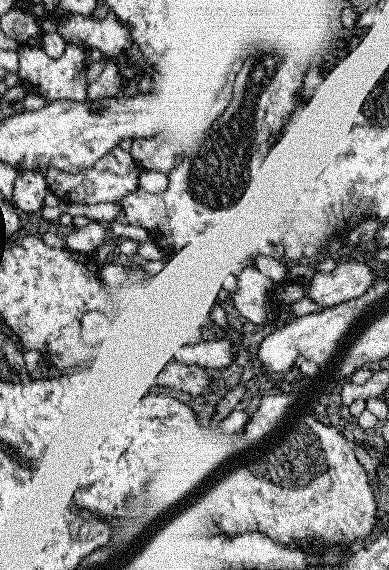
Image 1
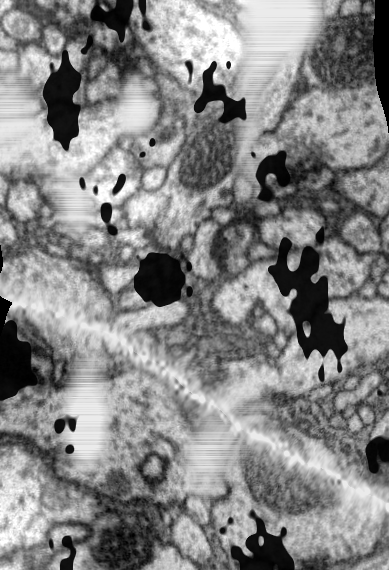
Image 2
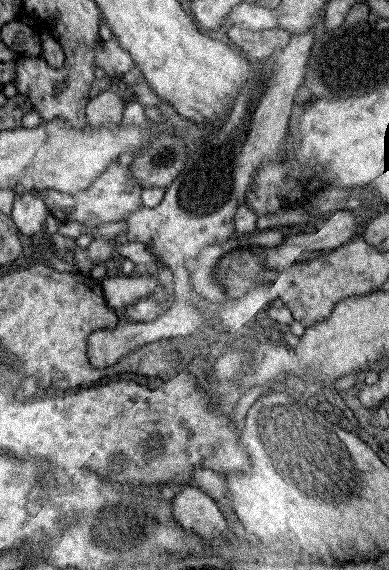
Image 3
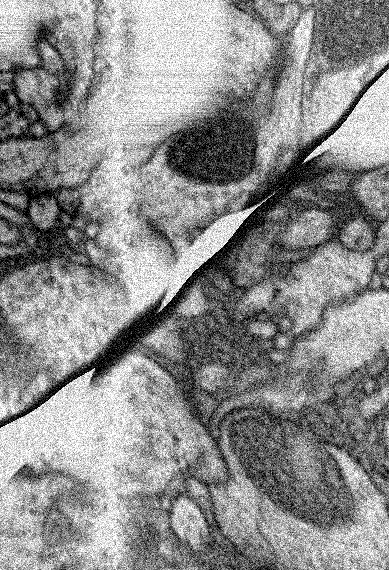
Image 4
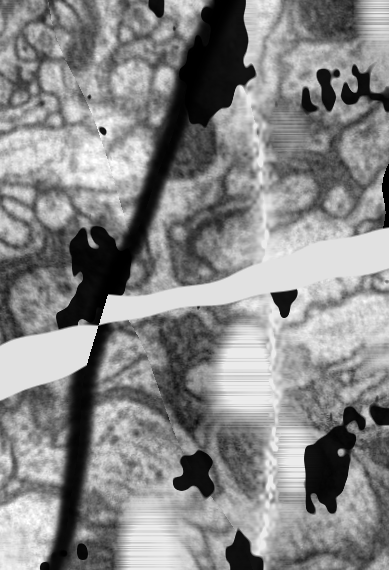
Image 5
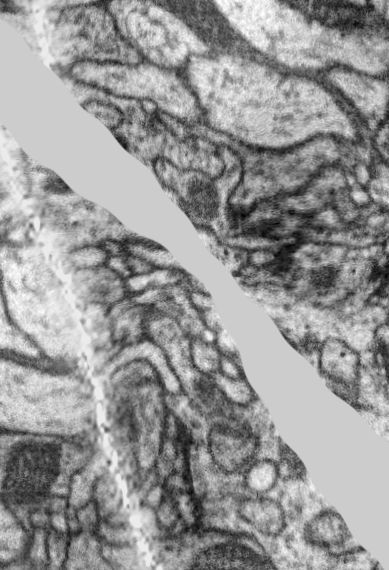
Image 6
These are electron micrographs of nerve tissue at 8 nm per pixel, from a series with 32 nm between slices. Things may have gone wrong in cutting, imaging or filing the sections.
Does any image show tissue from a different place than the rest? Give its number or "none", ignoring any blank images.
6

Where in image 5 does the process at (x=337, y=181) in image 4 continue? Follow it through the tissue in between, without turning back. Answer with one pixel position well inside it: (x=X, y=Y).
(x=323, y=141)

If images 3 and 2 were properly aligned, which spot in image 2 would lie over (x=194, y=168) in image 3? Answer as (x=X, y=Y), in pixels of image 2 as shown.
(x=197, y=141)

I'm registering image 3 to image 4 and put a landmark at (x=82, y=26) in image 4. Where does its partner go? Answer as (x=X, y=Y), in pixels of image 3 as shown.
(x=83, y=24)

